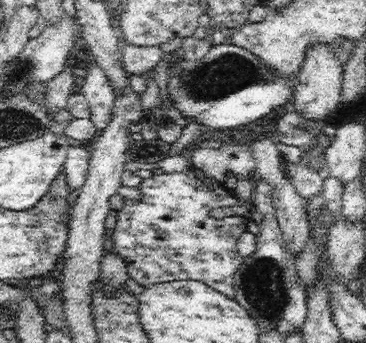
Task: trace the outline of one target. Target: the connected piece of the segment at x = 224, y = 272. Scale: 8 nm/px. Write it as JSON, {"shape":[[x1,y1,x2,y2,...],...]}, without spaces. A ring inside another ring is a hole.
{"shape":[[194,166,183,172,153,174,143,179,138,189,141,190,142,198,138,201,124,198,123,207,116,211,116,226,109,242,112,245,110,251,123,258,129,277,144,287,179,280,200,281,219,291,219,294,235,299,235,274,244,260,238,252,237,240,242,233,247,232,249,218,245,215,229,215,222,219,211,217,213,209,238,205,235,192,224,181,207,177,204,171]]}

